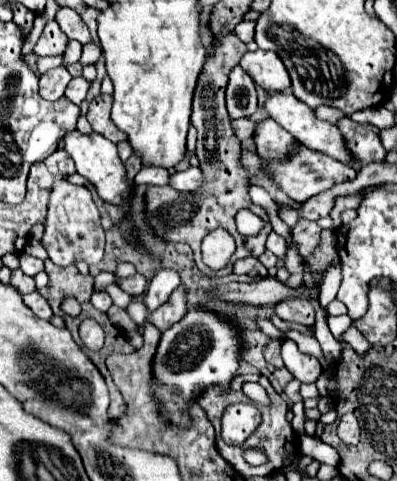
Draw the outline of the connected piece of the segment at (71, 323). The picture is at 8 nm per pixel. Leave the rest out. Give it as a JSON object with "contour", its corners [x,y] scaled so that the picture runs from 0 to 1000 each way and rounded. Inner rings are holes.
{"contour":[[[113,541],[113,565],[123,574],[123,590],[113,599],[98,603],[98,611],[123,628],[134,653],[164,661],[164,678],[184,690],[184,699],[194,703],[194,715],[214,728],[209,711],[199,707],[199,694],[194,694],[194,682],[199,674],[214,665],[214,661],[234,661],[239,657],[239,640],[229,632],[229,611],[234,611],[234,574],[209,574],[189,553],[169,553],[169,557],[154,557],[154,553],[139,553],[128,541]],[[164,615],[184,615],[199,624],[209,649],[204,657],[194,661],[179,661],[169,657],[149,632]]]}

